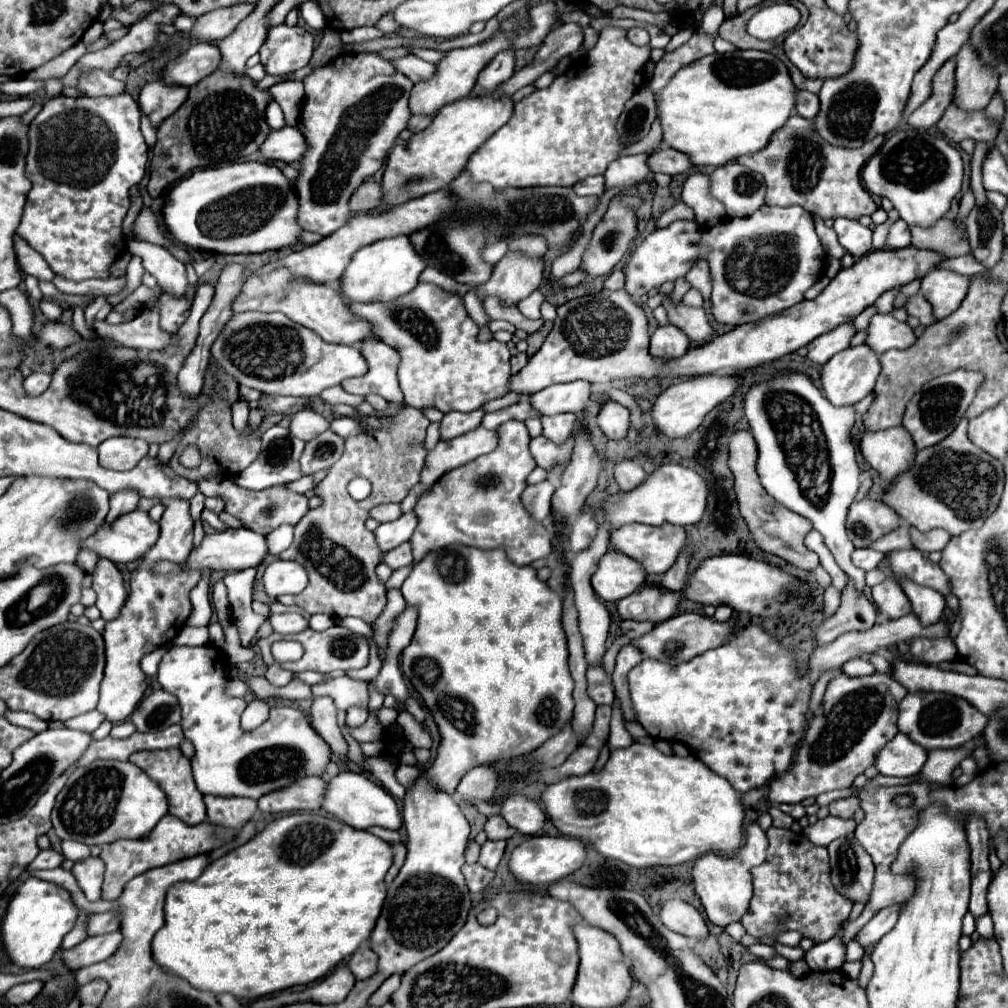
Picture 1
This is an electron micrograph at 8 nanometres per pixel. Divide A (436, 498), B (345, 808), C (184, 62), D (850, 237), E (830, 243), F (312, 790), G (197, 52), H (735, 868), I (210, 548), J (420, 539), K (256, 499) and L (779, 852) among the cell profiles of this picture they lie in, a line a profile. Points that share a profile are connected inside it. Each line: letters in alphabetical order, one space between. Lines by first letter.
A J
B
C G
D
E
F
H
I
K
L

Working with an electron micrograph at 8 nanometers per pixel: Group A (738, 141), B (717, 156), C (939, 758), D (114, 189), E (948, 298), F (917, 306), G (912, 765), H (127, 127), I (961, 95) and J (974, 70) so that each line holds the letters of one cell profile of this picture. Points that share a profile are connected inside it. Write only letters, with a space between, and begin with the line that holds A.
A B
C
D H
E
F
G
I J

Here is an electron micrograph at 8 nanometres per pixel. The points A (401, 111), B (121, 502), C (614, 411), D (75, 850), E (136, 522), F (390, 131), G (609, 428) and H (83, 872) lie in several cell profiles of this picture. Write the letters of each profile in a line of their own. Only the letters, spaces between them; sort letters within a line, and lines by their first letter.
A F
B
C G
D
E
H

